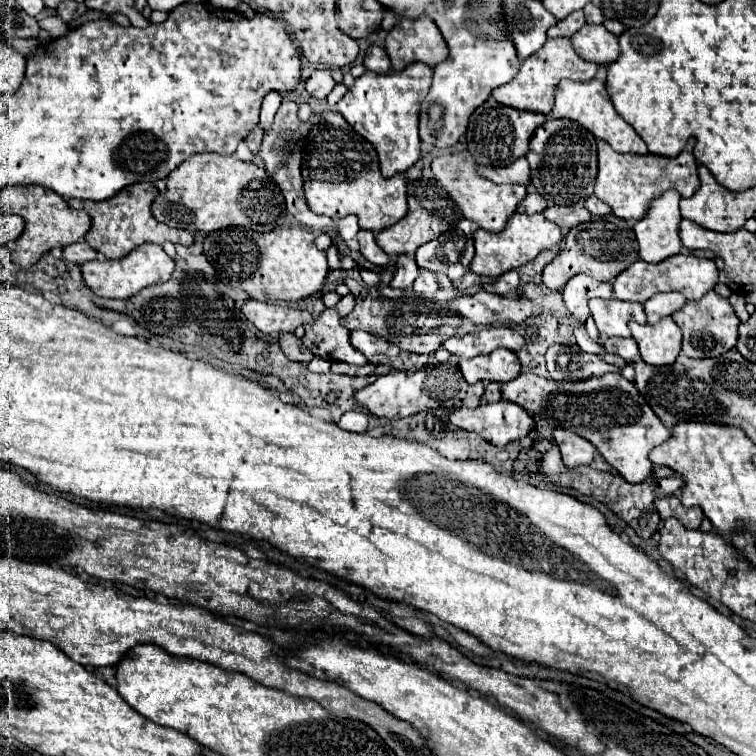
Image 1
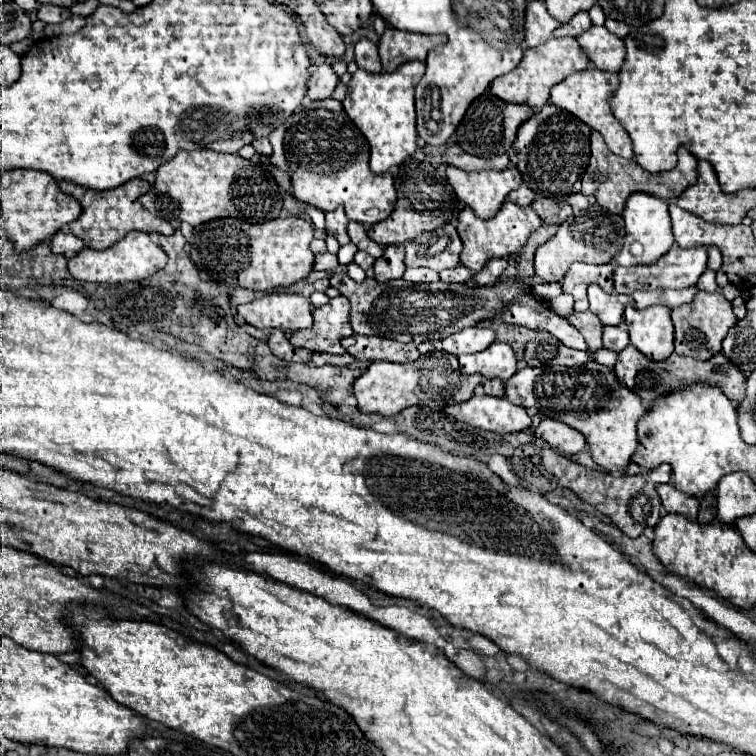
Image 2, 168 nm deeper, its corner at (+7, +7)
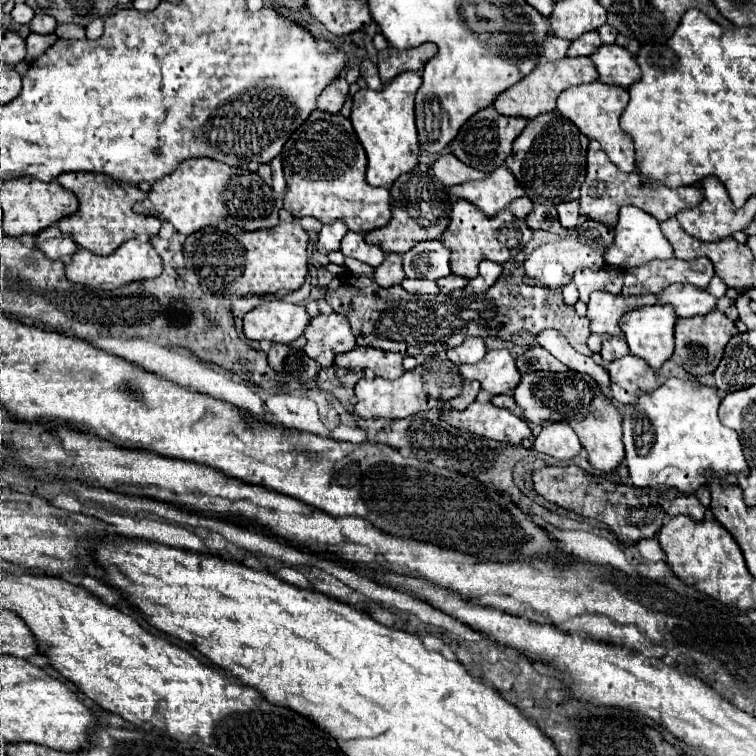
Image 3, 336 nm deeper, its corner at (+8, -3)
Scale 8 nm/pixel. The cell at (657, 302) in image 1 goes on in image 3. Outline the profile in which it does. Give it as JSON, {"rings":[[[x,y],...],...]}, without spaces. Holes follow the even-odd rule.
{"rings":[[[672,284],[658,294],[660,304],[670,304],[678,318],[688,318],[696,314],[706,314],[714,310],[716,298],[700,288],[692,288],[690,284]]]}

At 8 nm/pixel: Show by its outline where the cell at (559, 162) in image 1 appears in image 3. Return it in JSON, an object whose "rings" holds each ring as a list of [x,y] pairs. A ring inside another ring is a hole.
{"rings":[[[558,112],[540,114],[528,122],[524,132],[514,140],[514,150],[506,160],[506,166],[512,170],[526,196],[534,204],[552,204],[578,200],[580,186],[586,176],[586,150],[588,138],[564,116]],[[536,166],[536,170],[534,170]],[[566,170],[568,170],[568,196],[566,196]]]}

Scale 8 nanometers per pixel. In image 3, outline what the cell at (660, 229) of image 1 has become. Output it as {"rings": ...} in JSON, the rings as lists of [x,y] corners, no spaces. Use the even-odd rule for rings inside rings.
{"rings":[[[636,206],[620,208],[620,218],[618,218],[618,224],[614,226],[614,234],[616,236],[614,236],[612,248],[608,248],[608,252],[604,256],[606,262],[612,266],[626,270],[626,268],[636,268],[640,264],[646,264],[650,260],[668,260],[674,256],[674,248],[662,234],[660,222],[652,214],[648,214]]]}

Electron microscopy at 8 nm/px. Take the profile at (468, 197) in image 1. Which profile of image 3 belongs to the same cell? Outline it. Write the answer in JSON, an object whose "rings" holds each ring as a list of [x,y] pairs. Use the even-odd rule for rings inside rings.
{"rings":[[[500,166],[480,182],[464,182],[452,186],[450,194],[460,200],[472,202],[486,216],[494,216],[504,210],[512,200],[524,196],[524,190],[520,188],[512,172],[506,166]]]}

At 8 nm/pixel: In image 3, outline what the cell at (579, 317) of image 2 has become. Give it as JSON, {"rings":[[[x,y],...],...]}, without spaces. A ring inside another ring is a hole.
{"rings":[[[340,274],[328,284],[326,302],[334,308],[334,312],[344,314],[350,320],[358,346],[400,352],[404,356],[438,354],[462,344],[468,336],[496,336],[520,346],[530,346],[536,344],[534,336],[544,328],[564,332],[568,342],[580,354],[592,356],[592,350],[586,344],[590,336],[588,318],[580,318],[572,306],[564,304],[562,290],[498,280],[484,294],[454,290],[450,294],[420,296],[404,292],[402,286],[380,288],[372,278],[366,276]]]}

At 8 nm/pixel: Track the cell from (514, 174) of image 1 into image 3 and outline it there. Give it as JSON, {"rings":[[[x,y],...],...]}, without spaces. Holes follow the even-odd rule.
{"rings":[[[442,154],[434,166],[432,166],[434,176],[444,184],[444,186],[454,186],[454,184],[464,184],[470,180],[482,180],[486,174],[478,172],[474,168],[468,168],[466,164],[462,164],[460,160],[456,160],[456,156],[452,154]]]}

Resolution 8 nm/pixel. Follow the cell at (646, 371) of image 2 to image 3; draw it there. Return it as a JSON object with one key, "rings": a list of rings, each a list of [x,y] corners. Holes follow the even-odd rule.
{"rings":[[[628,354],[624,358],[618,358],[606,366],[610,370],[610,382],[612,382],[612,398],[620,404],[632,404],[638,396],[638,392],[652,392],[662,382],[666,382],[670,376],[682,378],[682,380],[696,380],[690,372],[684,372],[678,364],[668,360],[662,368],[652,370],[644,360]]]}

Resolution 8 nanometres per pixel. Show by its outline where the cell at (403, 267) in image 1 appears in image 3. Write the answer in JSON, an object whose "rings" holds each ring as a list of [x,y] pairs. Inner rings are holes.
{"rings":[[[386,254],[384,262],[374,270],[374,280],[382,288],[400,284],[404,280],[404,270],[402,270],[402,256],[400,254]]]}

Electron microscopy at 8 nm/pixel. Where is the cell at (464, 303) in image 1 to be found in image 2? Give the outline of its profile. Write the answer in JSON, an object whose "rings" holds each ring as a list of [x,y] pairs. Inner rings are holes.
{"rings":[[[525,294],[519,298],[519,302],[509,304],[503,310],[503,314],[497,316],[497,320],[507,322],[507,324],[525,326],[531,330],[545,330],[545,332],[553,334],[563,346],[583,350],[591,356],[585,338],[581,334],[577,334],[577,330],[573,330],[573,326],[569,326],[565,322],[565,318],[561,318],[553,310],[541,306],[531,294]]]}

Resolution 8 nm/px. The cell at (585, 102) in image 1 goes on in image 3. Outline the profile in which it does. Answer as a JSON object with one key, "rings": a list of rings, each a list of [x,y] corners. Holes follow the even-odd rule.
{"rings":[[[600,80],[590,82],[590,84],[582,84],[582,86],[572,86],[572,88],[564,90],[556,102],[556,110],[564,118],[572,120],[584,136],[588,136],[590,140],[598,140],[602,150],[608,154],[608,158],[620,170],[632,172],[632,170],[636,170],[634,144],[632,144],[630,136],[626,132],[622,132],[622,128],[618,124],[620,114],[624,112],[626,106],[628,106],[628,90],[622,86],[606,86]]]}

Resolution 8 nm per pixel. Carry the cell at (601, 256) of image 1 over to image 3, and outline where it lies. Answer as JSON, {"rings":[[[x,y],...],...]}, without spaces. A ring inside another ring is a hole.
{"rings":[[[586,220],[584,224],[572,228],[568,236],[538,246],[524,262],[524,270],[530,278],[538,280],[544,288],[562,288],[572,280],[572,274],[578,268],[590,268],[590,270],[600,270],[604,266],[604,252],[614,240],[614,230],[610,226],[604,226],[596,220]]]}

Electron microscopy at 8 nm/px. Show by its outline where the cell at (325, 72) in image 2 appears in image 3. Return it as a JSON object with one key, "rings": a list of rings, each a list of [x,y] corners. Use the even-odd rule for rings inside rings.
{"rings":[[[336,78],[332,84],[328,84],[328,88],[322,90],[322,94],[316,100],[316,108],[328,114],[338,114],[346,94],[348,94],[348,82],[344,78]]]}

